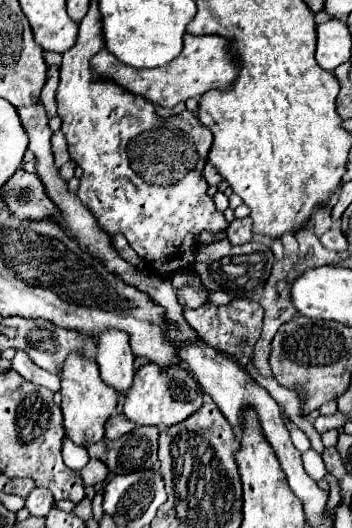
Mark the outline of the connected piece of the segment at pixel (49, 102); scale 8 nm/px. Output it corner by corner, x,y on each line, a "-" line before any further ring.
49,66
47,84
41,90
41,102
43,102
45,112
47,112
49,118
55,118
57,116
57,106
55,106
55,90
57,90
57,84
59,84
59,70
57,70
57,66

